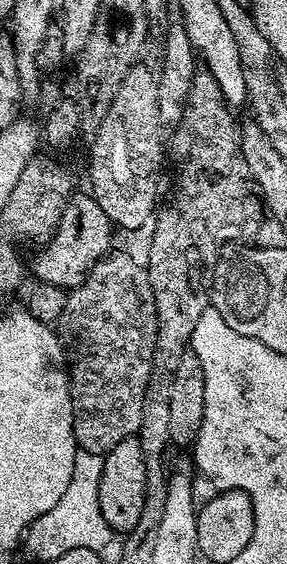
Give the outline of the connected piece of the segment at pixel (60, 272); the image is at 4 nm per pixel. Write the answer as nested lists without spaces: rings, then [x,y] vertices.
[[[75,193],[62,210],[58,221],[58,229],[53,238],[37,251],[34,258],[34,274],[39,283],[58,286],[69,292],[92,272],[92,268],[107,254],[111,253],[110,237],[116,234],[115,227],[104,216],[104,208],[96,204],[96,200],[89,193]]]

